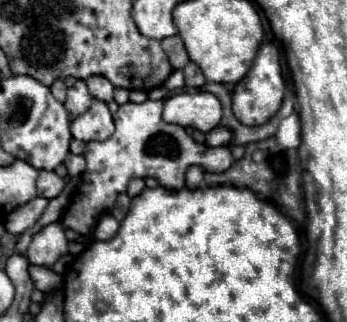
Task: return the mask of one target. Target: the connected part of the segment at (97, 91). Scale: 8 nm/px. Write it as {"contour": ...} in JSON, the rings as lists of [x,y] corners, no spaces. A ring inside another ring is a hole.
{"contour":[[[96,75],[96,77],[90,77],[86,83],[88,83],[88,91],[90,91],[90,95],[94,99],[100,99],[104,103],[112,101],[112,97],[114,97],[114,85],[106,77]]]}

